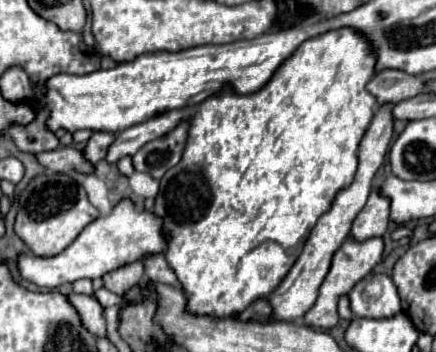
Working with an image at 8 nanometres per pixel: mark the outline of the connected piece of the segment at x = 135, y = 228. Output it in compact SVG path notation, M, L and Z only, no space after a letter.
M125 198L113 206L111 214L99 216L83 228L83 232L57 256L39 258L31 252L19 256L19 270L25 280L35 282L37 286L57 288L65 282L75 282L79 278L101 278L107 272L113 272L129 262L145 260L149 254L159 254L165 250L165 234L161 234L161 218L147 210L137 210L135 202Z

